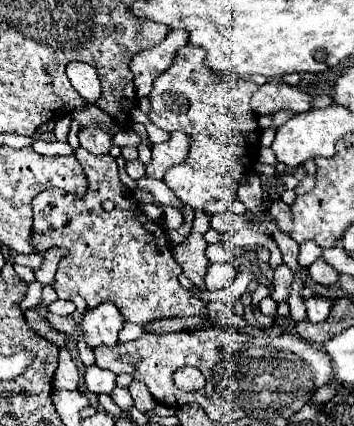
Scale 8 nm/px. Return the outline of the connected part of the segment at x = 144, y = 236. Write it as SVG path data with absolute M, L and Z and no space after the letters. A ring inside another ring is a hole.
M82 148L74 154L88 178L86 194L78 198L60 188L50 188L32 200L32 245L36 252L42 254L54 246L70 250L54 278L58 298L70 300L76 292L86 300L88 308L112 300L124 320L138 324L168 316L204 316L204 302L190 296L178 282L182 270L172 258L172 246L164 230L156 222L150 226L150 220L138 210L138 204L122 192L124 186L118 178L116 160L110 154L94 156ZM104 200L112 200L116 210L106 212L102 208Z

